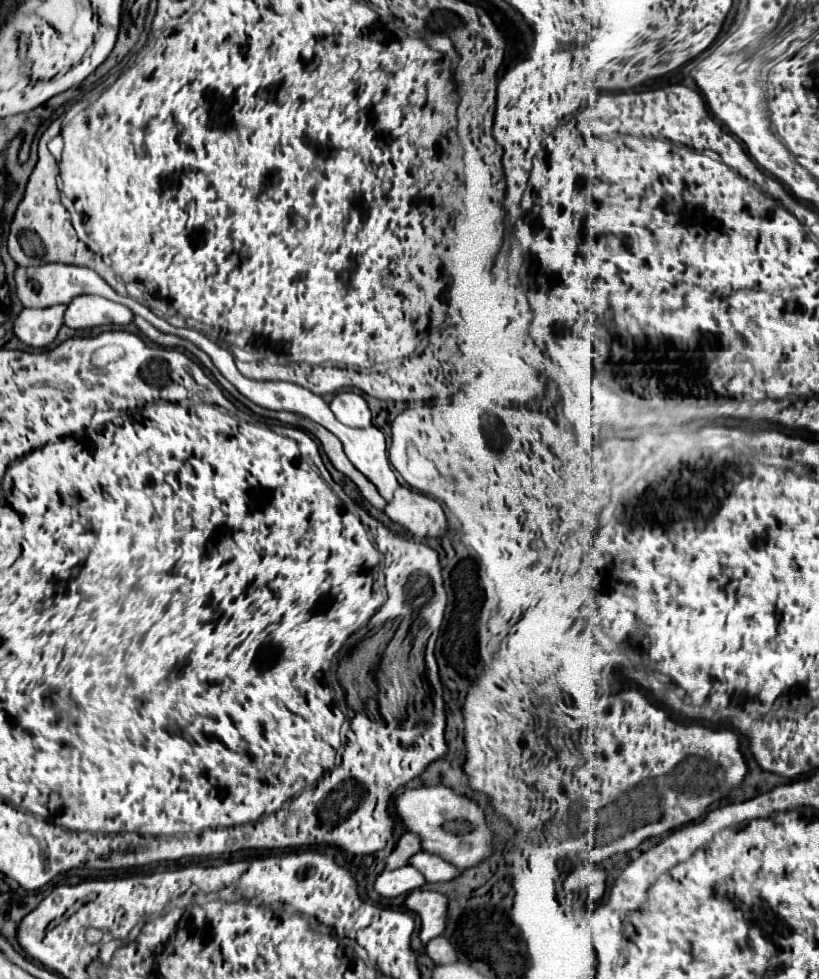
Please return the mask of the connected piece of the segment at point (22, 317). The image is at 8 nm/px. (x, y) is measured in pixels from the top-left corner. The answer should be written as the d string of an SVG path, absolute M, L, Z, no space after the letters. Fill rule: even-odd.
M51 306L49 310L25 308L15 320L15 336L33 348L47 348L57 340L63 326L65 306Z

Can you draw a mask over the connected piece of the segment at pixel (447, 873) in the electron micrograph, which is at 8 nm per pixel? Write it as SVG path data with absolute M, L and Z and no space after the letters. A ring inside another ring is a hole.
M417 852L411 860L411 866L419 866L419 870L425 874L427 882L451 882L455 878L461 876L461 868L449 864L447 860L443 860L437 854L429 854L429 852Z

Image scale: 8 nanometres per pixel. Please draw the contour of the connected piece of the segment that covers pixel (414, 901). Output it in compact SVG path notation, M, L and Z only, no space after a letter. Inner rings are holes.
M415 890L405 898L405 906L421 918L421 940L429 942L441 936L447 928L449 898L439 892Z

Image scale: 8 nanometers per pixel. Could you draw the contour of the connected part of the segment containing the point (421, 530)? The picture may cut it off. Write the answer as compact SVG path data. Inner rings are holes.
M397 488L395 498L387 504L385 514L405 528L413 538L441 538L447 534L447 516L441 504L411 488Z

